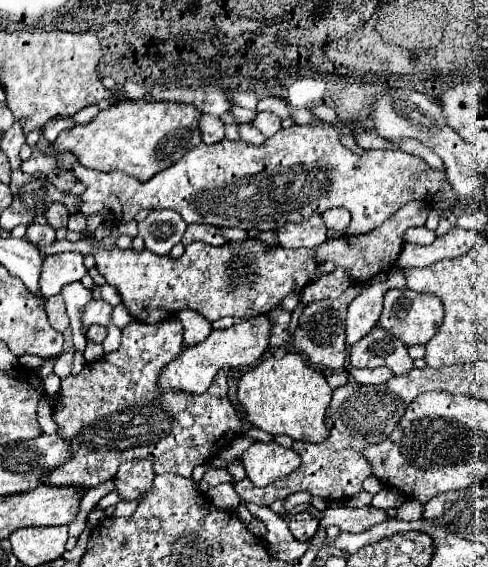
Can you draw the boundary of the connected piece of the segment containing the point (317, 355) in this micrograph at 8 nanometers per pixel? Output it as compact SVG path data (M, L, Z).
M351 283L343 291L341 297L325 299L325 301L319 301L319 303L305 307L301 317L299 317L299 325L293 333L291 345L297 351L301 351L313 365L327 367L327 369L343 367L343 363L345 363L345 315L347 315L347 307L363 289L365 287L355 287L355 283Z

